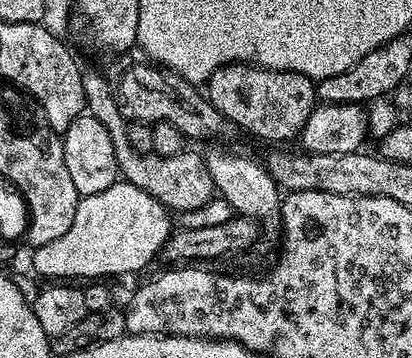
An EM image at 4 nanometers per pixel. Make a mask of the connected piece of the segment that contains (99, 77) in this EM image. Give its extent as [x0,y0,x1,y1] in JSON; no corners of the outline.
[83,70,217,213]

